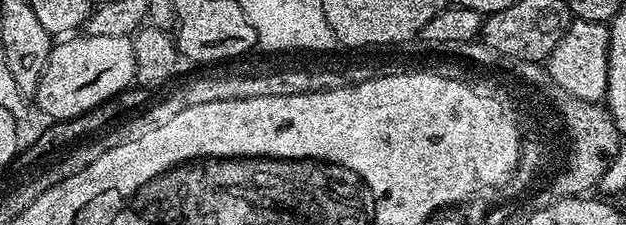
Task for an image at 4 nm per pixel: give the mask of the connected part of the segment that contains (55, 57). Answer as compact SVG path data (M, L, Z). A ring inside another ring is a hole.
M70 35L53 46L38 84L36 102L48 118L70 121L105 103L134 81L134 42L130 37ZM82 36L82 37L78 37Z

